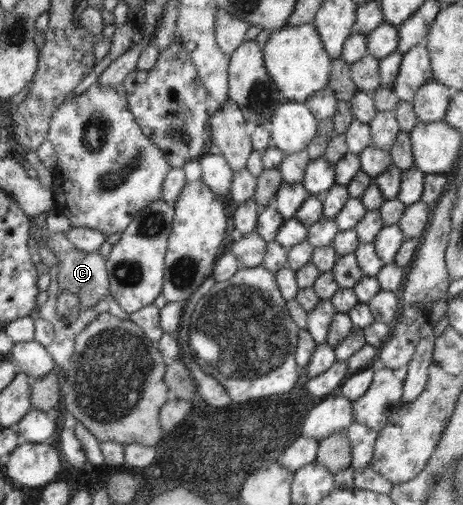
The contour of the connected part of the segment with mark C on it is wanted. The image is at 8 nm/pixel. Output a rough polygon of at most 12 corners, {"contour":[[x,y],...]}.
{"contour":[[65,233],[44,246],[57,256],[58,293],[78,297],[80,311],[109,293],[107,257],[83,252]]}

